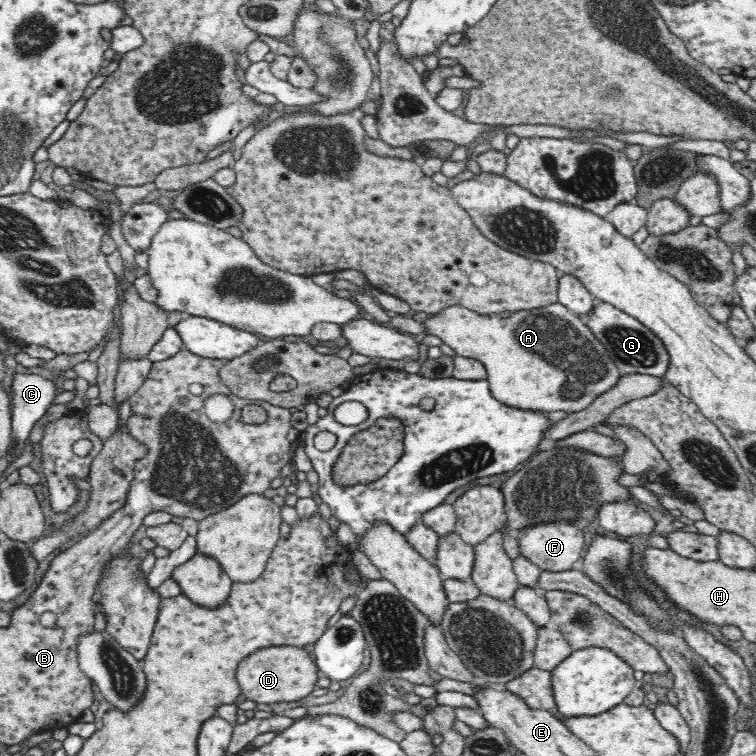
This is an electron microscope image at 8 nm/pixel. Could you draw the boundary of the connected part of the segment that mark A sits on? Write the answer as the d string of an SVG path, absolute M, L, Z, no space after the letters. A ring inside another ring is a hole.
M559 302L540 308L530 310L519 310L511 313L498 313L490 315L481 315L472 310L468 310L460 305L446 307L438 314L433 314L427 319L426 333L434 334L438 338L442 339L444 344L448 344L450 348L454 349L454 352L458 356L466 356L468 358L475 358L484 364L487 370L487 379L492 396L499 400L502 404L508 406L515 406L516 409L523 409L528 411L542 411L544 413L564 411L567 413L574 413L584 410L587 406L590 406L591 402L594 402L601 394L604 394L607 390L610 390L619 381L622 376L619 366L610 358L609 352L606 347L594 337L594 333L590 331L583 318L579 317L576 313L566 308Z

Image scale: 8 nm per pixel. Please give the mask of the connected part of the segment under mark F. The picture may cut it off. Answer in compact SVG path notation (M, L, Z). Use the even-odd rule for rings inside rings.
M554 520L554 522L542 522L524 526L516 533L519 540L519 550L530 562L539 566L541 570L550 572L562 572L572 569L572 564L579 563L583 558L584 531L573 520Z

